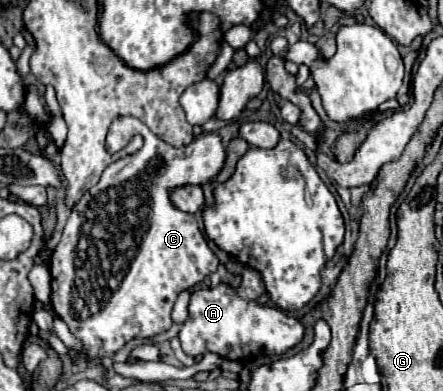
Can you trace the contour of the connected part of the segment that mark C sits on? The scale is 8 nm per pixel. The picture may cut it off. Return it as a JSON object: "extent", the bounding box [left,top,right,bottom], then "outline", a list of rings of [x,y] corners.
{"extent":[50,134,226,362],"outline":[[[202,134],[200,138],[196,138],[192,144],[184,146],[184,148],[174,148],[166,142],[162,142],[160,138],[146,138],[144,146],[136,152],[136,154],[130,154],[126,158],[120,158],[116,160],[114,164],[110,164],[104,174],[100,176],[100,182],[96,186],[92,186],[82,198],[80,202],[72,208],[72,214],[66,222],[66,228],[64,228],[64,234],[62,234],[62,240],[58,242],[58,246],[54,248],[52,252],[52,258],[50,258],[50,276],[52,276],[52,308],[54,312],[68,324],[70,332],[82,342],[82,356],[90,362],[90,360],[98,360],[98,358],[112,358],[126,342],[134,340],[134,338],[140,338],[140,340],[146,340],[146,338],[152,338],[160,332],[166,332],[170,326],[172,326],[172,320],[170,320],[170,312],[172,312],[172,306],[174,306],[174,300],[178,296],[178,292],[182,290],[188,290],[192,288],[194,284],[202,282],[210,272],[216,270],[218,266],[218,258],[216,254],[212,252],[206,236],[202,234],[202,230],[198,228],[198,222],[192,214],[186,214],[182,210],[178,210],[174,204],[172,204],[172,198],[170,194],[174,190],[178,190],[178,186],[188,186],[188,184],[204,184],[204,182],[210,182],[222,168],[224,164],[224,158],[226,158],[226,152],[224,152],[224,144],[220,140],[220,136],[216,134]]]}

